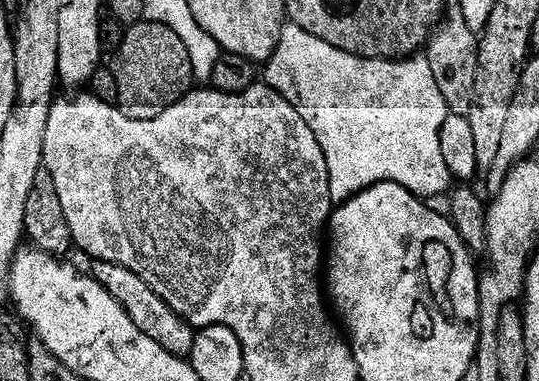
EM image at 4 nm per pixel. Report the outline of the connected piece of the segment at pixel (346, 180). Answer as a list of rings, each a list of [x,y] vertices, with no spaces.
[[[285,25],[274,53],[263,68],[262,79],[267,86],[272,87],[282,97],[286,97],[286,101],[290,101],[290,105],[294,105],[294,109],[298,109],[298,117],[302,117],[302,121],[306,121],[306,125],[310,125],[310,133],[314,133],[318,145],[322,145],[322,153],[326,153],[330,197],[333,204],[339,205],[347,199],[353,199],[358,193],[362,193],[379,183],[397,183],[406,188],[412,195],[417,195],[419,199],[425,201],[432,201],[435,195],[442,194],[444,190],[447,192],[453,186],[454,177],[450,173],[450,169],[446,169],[446,161],[442,158],[442,141],[440,140],[440,130],[450,112],[442,97],[442,89],[438,89],[438,81],[434,81],[434,72],[430,69],[430,61],[426,57],[363,59],[357,55],[346,53],[342,49],[334,49],[334,45],[326,45],[326,41],[306,33],[306,29],[295,25]]]

